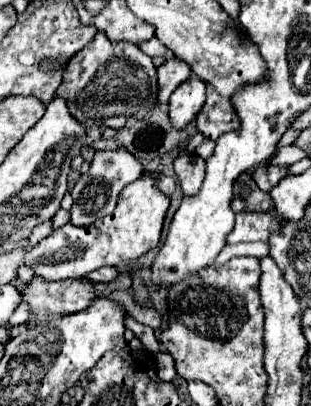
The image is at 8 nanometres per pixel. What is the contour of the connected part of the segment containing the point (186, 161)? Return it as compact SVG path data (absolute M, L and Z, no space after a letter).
M182 152L174 160L174 172L180 180L184 196L198 194L198 188L202 186L202 178L204 178L204 160L200 156L192 156L190 152Z

